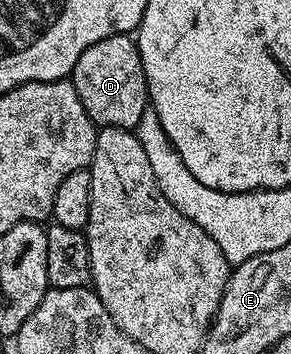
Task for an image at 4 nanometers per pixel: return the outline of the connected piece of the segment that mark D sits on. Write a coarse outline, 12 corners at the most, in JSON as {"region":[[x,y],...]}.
{"region":[[129,34],[80,53],[72,82],[99,128],[137,128],[148,109]]}

